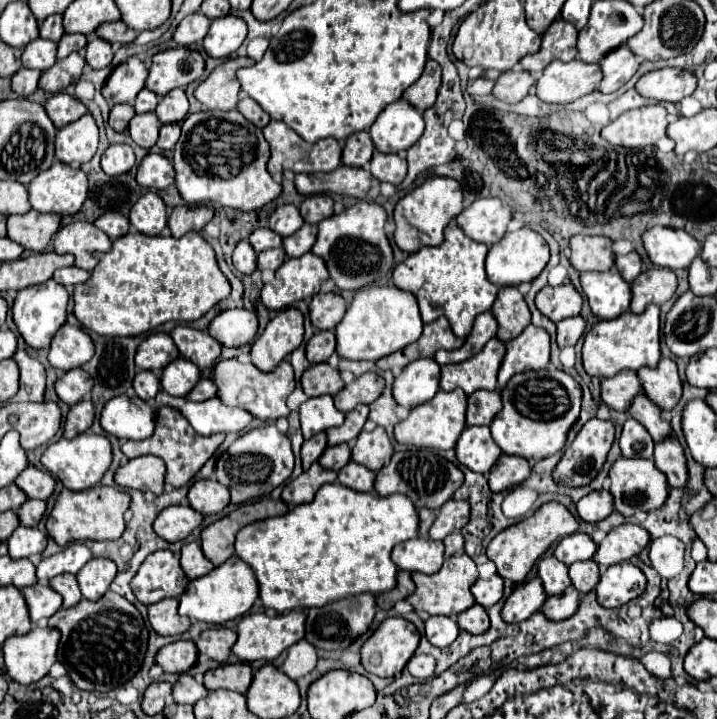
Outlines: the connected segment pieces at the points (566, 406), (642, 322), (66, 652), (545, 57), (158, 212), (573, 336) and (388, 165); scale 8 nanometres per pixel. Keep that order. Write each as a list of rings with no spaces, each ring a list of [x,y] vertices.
[[[548,365],[540,371],[524,371],[502,389],[502,411],[490,423],[490,431],[502,453],[538,461],[554,455],[566,443],[566,435],[580,413],[582,389],[564,371]]]
[[[648,305],[644,313],[622,313],[610,321],[598,321],[584,337],[582,365],[592,377],[612,377],[622,369],[638,371],[640,367],[656,367],[660,361],[660,307]]]
[[[108,591],[100,601],[82,599],[70,609],[58,609],[48,627],[62,633],[58,645],[58,661],[66,667],[68,677],[78,689],[108,693],[128,683],[140,669],[148,645],[148,629],[138,609],[122,599],[118,593]]]
[[[556,19],[548,31],[542,35],[542,45],[534,55],[526,55],[520,59],[520,65],[530,71],[532,75],[540,75],[546,65],[550,65],[554,59],[560,61],[572,61],[578,55],[576,49],[578,31],[574,25],[570,25],[564,19]]]
[[[146,193],[134,203],[128,219],[136,231],[144,235],[160,235],[160,231],[166,227],[168,221],[166,205],[160,199],[160,195]]]
[[[576,315],[576,317],[562,319],[560,323],[556,323],[556,327],[558,327],[558,333],[556,333],[558,347],[566,347],[566,345],[576,345],[578,343],[578,339],[582,337],[582,333],[586,329],[586,323],[580,315]]]
[[[374,153],[370,161],[370,173],[378,181],[388,181],[400,185],[406,177],[406,161],[396,153]]]

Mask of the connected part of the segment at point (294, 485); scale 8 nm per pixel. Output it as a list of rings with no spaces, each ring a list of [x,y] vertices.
[[[314,463],[308,471],[304,471],[298,479],[288,481],[286,487],[282,489],[282,499],[288,505],[300,505],[300,503],[308,503],[314,499],[316,491],[326,485],[326,483],[334,483],[336,481],[336,473],[334,471],[326,471],[322,469],[318,463]]]

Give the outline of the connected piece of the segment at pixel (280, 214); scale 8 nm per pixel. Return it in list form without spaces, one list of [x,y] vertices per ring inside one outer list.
[[[278,205],[276,211],[270,215],[270,229],[280,237],[288,237],[290,233],[302,227],[302,215],[294,205]]]

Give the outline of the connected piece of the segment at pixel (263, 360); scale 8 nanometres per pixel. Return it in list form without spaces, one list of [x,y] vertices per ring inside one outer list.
[[[290,307],[280,311],[252,343],[252,363],[260,371],[272,371],[286,355],[290,355],[304,339],[304,317]]]

